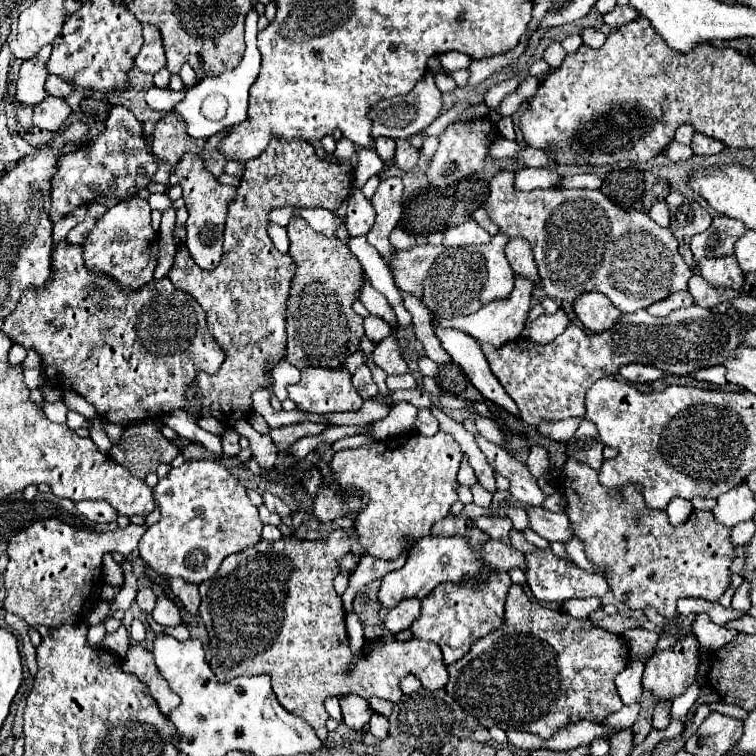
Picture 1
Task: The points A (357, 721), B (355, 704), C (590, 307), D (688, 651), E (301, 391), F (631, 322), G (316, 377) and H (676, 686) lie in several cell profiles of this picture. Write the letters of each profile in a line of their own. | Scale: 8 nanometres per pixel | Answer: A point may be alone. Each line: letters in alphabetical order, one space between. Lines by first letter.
A B
C
D H
E G
F

